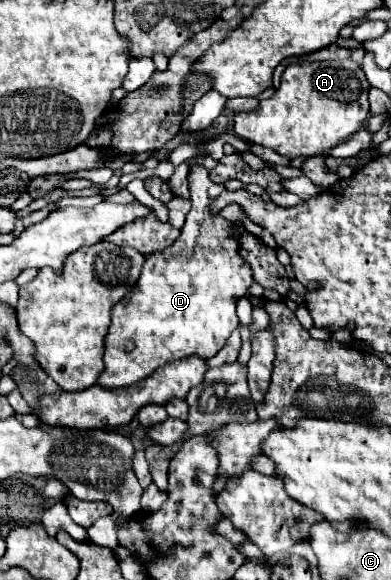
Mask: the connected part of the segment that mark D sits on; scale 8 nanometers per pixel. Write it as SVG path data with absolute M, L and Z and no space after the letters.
M193 165L189 171L189 191L191 191L191 211L183 225L181 237L161 253L151 253L145 257L141 277L133 289L133 295L125 301L119 301L111 309L111 325L105 337L105 371L99 375L97 385L105 389L119 389L133 385L149 377L155 369L179 361L187 355L199 355L211 359L227 341L231 331L237 327L235 305L247 289L253 285L251 269L239 257L239 243L231 237L231 229L241 223L229 223L211 213L211 203L224 191L223 184L216 184L209 179L209 171Z

